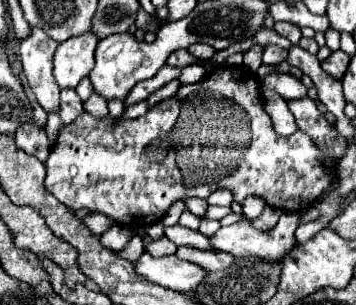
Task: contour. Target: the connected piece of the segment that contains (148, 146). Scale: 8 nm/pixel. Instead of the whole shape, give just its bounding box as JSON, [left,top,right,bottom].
[46,66,336,226]

